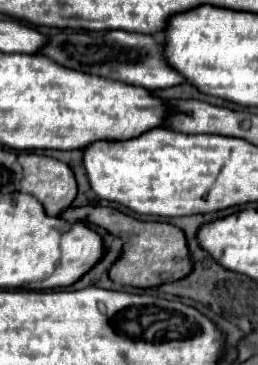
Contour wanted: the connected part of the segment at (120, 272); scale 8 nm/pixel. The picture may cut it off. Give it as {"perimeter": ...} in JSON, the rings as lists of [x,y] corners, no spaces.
{"perimeter":[[[71,207],[61,217],[69,223],[91,221],[123,239],[123,257],[111,267],[109,273],[113,281],[119,281],[123,285],[133,285],[133,287],[159,287],[163,283],[179,281],[193,271],[193,261],[191,261],[185,233],[183,229],[171,223],[139,221],[113,207],[81,207],[81,209]]]}

